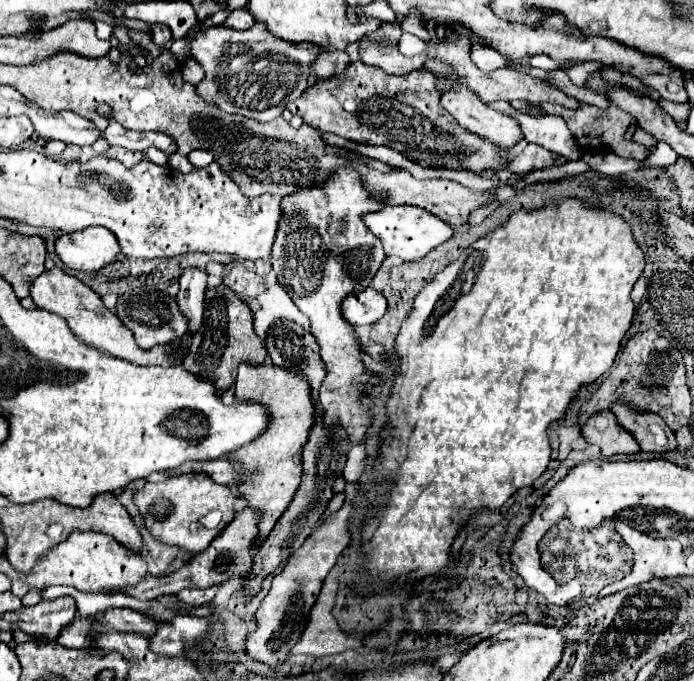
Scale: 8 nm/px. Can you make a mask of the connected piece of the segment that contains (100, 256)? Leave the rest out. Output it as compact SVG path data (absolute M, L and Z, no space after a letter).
M91 226L81 232L57 236L55 252L67 268L95 272L115 260L121 248L113 232L101 226Z

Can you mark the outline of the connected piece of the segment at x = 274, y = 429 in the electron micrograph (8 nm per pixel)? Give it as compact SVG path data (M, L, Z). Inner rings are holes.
M265 364L239 366L235 380L235 400L257 402L269 412L269 428L257 440L253 440L253 444L245 444L245 448L229 452L227 456L227 460L243 466L243 476L237 482L239 496L247 500L249 508L261 514L257 522L257 540L253 540L253 554L257 554L257 548L265 542L265 536L269 536L301 482L301 450L309 438L309 428L313 426L315 406L311 400L309 384L299 374Z

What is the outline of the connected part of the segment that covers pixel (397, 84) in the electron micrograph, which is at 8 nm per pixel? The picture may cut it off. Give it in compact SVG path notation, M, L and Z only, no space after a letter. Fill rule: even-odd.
M353 62L347 68L345 76L341 76L341 80L339 78L317 80L297 100L289 102L287 110L291 110L291 114L301 116L305 124L313 126L319 132L333 132L337 136L343 136L359 144L389 146L405 154L407 158L419 162L421 166L439 166L439 168L451 168L451 170L465 168L473 172L489 170L491 174L497 174L509 162L509 152L497 150L489 142L479 140L477 136L465 132L459 124L455 124L455 120L439 104L435 78L425 70L413 70L407 76L389 76L377 66L365 66L361 62Z

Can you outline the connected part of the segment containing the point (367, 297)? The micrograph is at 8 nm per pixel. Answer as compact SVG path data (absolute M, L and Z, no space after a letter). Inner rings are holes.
M365 288L363 292L349 294L341 304L341 314L353 326L375 324L377 320L383 318L385 310L387 310L385 296L373 288Z

